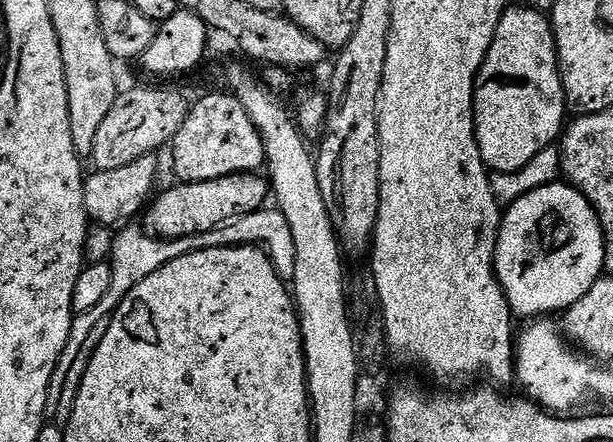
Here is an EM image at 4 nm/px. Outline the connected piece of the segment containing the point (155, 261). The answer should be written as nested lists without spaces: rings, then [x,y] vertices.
[[[261,209],[250,213],[241,219],[235,219],[233,223],[226,223],[223,227],[217,227],[210,233],[188,236],[185,239],[159,239],[153,237],[147,230],[139,231],[136,225],[128,225],[116,235],[116,240],[112,246],[112,276],[110,277],[110,289],[94,309],[86,313],[76,315],[72,321],[70,337],[66,347],[62,351],[57,367],[52,374],[50,389],[48,390],[48,411],[54,413],[58,409],[58,400],[62,397],[62,384],[68,376],[68,369],[72,362],[80,359],[84,346],[89,346],[88,338],[92,334],[97,334],[96,325],[107,320],[112,312],[120,306],[120,302],[126,298],[140,284],[143,279],[150,277],[162,265],[174,261],[178,257],[188,255],[192,251],[201,251],[211,247],[247,247],[255,245],[267,255],[274,265],[277,275],[285,281],[291,281],[294,277],[294,237],[290,234],[290,225],[286,222],[286,217],[279,209]]]

